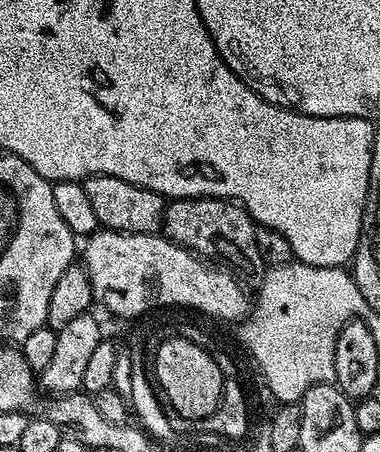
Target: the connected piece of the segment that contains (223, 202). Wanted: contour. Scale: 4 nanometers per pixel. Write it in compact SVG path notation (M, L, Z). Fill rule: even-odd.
M175 199L165 205L165 238L206 260L220 261L238 280L246 284L256 284L267 270L267 263L261 260L257 231L258 224L253 222L240 202L232 199Z

